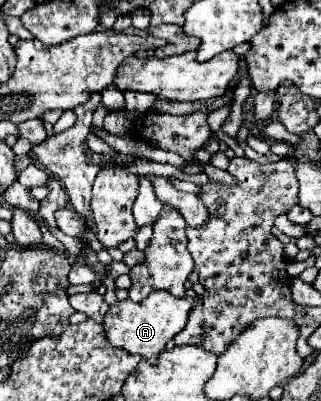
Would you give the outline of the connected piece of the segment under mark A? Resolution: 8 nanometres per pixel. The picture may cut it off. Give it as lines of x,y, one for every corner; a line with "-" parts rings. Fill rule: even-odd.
153,291
147,299
133,303
129,299
117,301
111,305
109,313
103,319
103,327
107,333
107,339
115,345
121,347
133,355
141,355
147,361
155,361
159,353
165,349
167,341
173,339
187,323
187,317
191,309
195,307
197,297
175,297
167,291

